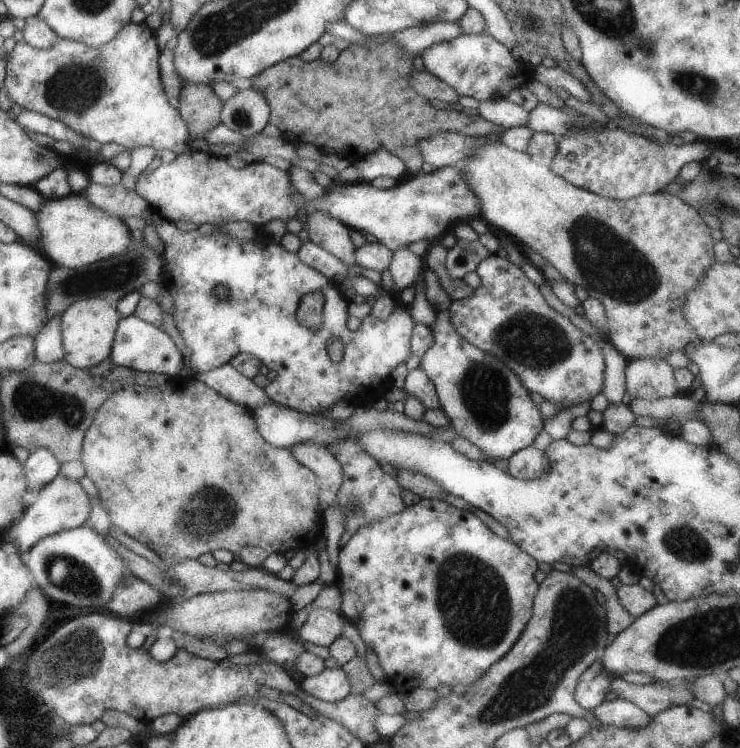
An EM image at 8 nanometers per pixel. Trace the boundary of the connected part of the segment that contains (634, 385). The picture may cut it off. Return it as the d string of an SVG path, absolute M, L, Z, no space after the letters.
M658 358L631 359L625 367L625 388L632 399L652 401L676 395L674 368Z

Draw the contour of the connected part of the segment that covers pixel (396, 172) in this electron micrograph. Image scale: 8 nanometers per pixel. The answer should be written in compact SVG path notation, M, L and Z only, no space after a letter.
M377 149L375 152L367 153L362 160L354 164L354 167L361 175L360 180L366 183L370 183L378 176L388 176L399 181L407 174L405 163L385 149Z

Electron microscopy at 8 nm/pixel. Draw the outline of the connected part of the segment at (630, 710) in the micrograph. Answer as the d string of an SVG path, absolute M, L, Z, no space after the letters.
M620 699L603 701L590 711L602 725L611 725L619 728L639 728L645 726L650 719L650 716L645 714L639 706L631 701Z

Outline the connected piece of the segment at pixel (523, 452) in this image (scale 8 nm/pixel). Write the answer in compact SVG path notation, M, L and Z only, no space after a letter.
M529 445L510 456L503 467L514 479L530 481L548 468L548 458L545 451Z

